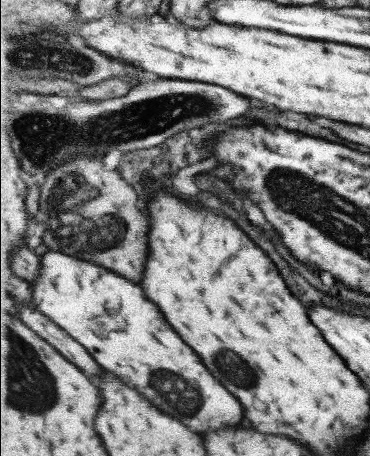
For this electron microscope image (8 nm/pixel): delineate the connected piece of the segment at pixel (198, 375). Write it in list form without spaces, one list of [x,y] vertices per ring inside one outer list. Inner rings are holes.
[[[48,249],[41,255],[40,276],[31,283],[33,301],[44,315],[65,329],[108,371],[126,375],[138,391],[162,403],[176,419],[186,419],[198,433],[214,427],[238,425],[244,409],[202,363],[200,355],[182,341],[164,313],[148,301],[142,287],[102,264]],[[104,317],[112,317],[112,329],[104,337]]]

